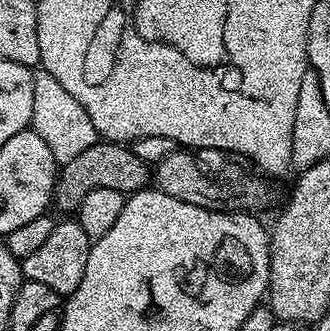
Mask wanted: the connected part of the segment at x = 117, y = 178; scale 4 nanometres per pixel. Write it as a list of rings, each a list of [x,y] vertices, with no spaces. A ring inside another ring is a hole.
[[[100,140],[93,147],[81,151],[74,159],[69,159],[58,170],[55,178],[53,194],[54,208],[74,210],[89,195],[89,191],[97,191],[97,187],[113,187],[113,191],[121,191],[125,195],[136,193],[138,189],[148,188],[153,173],[148,165],[126,144]],[[148,180],[148,181],[147,181]]]

